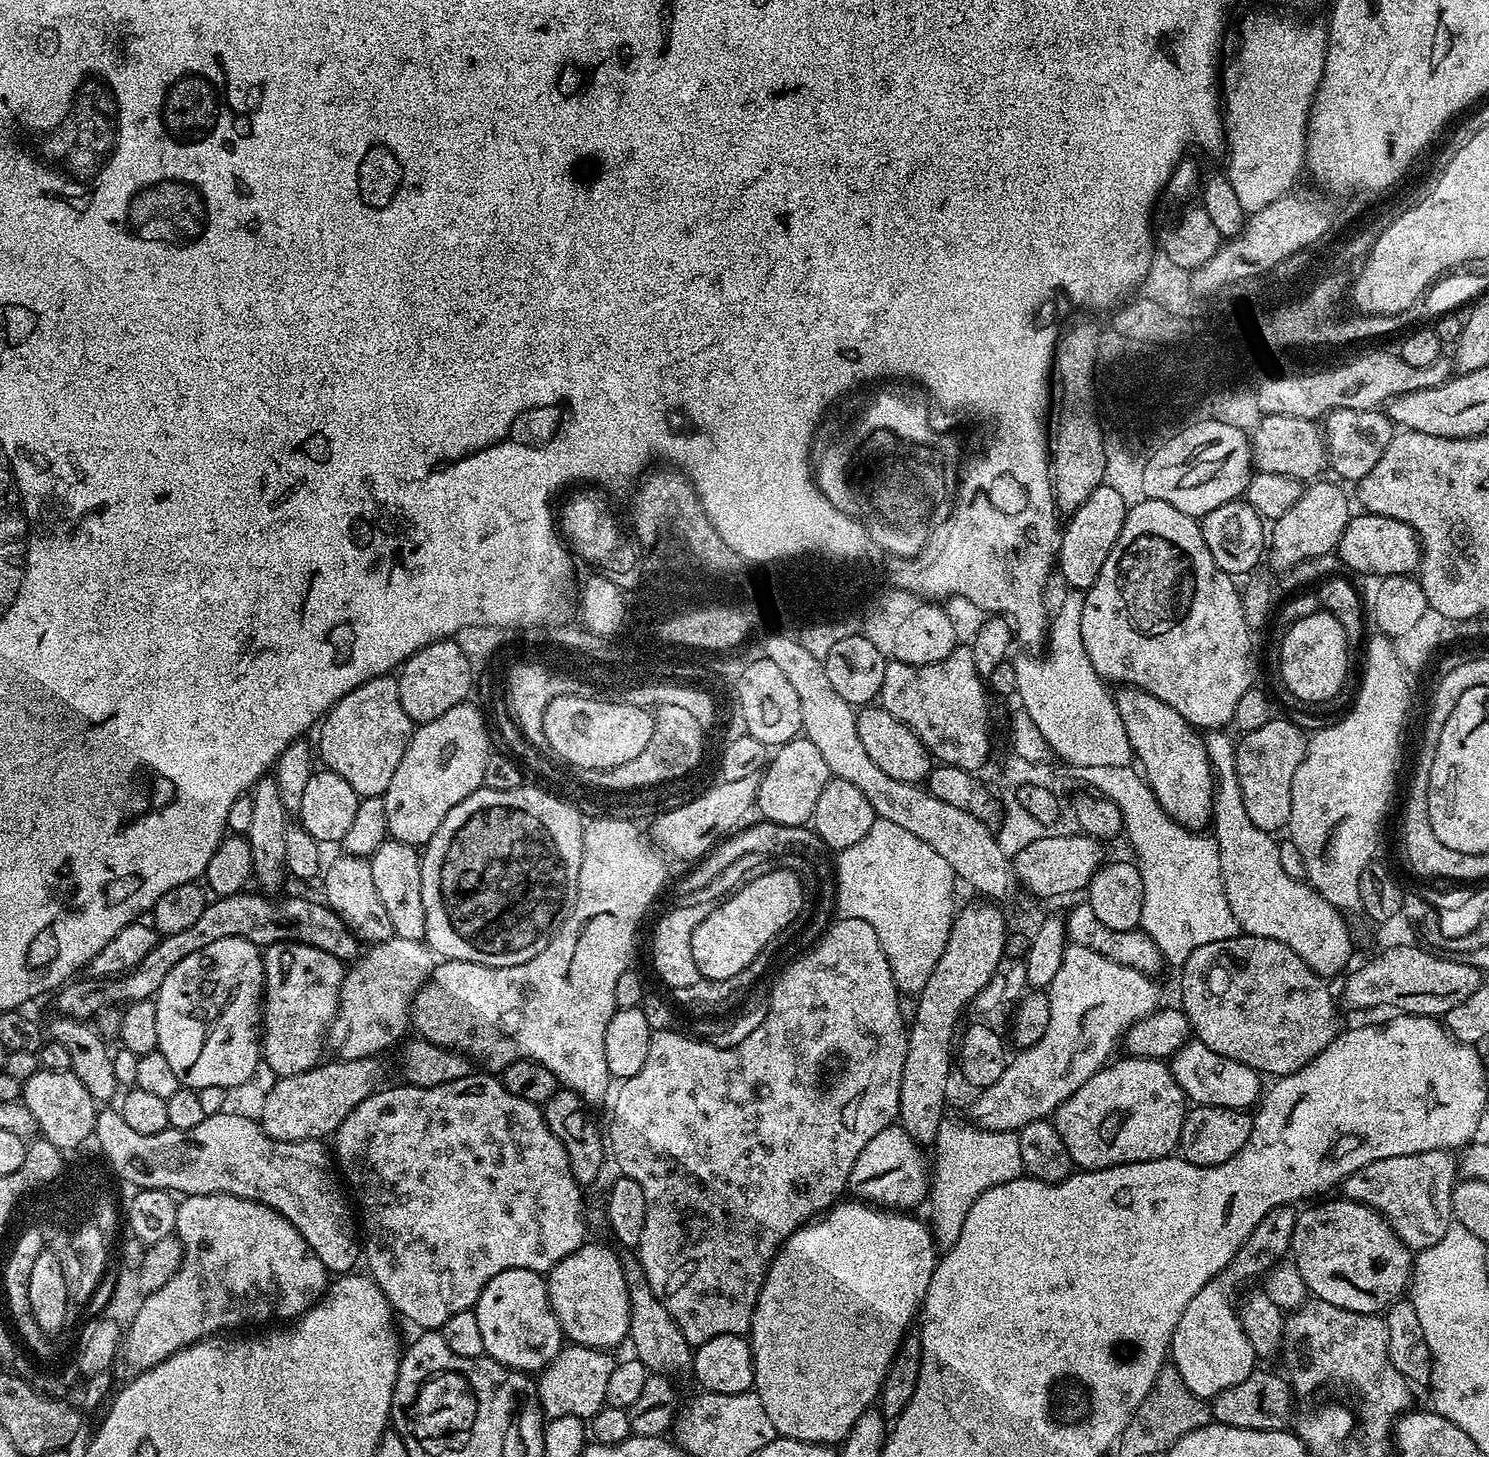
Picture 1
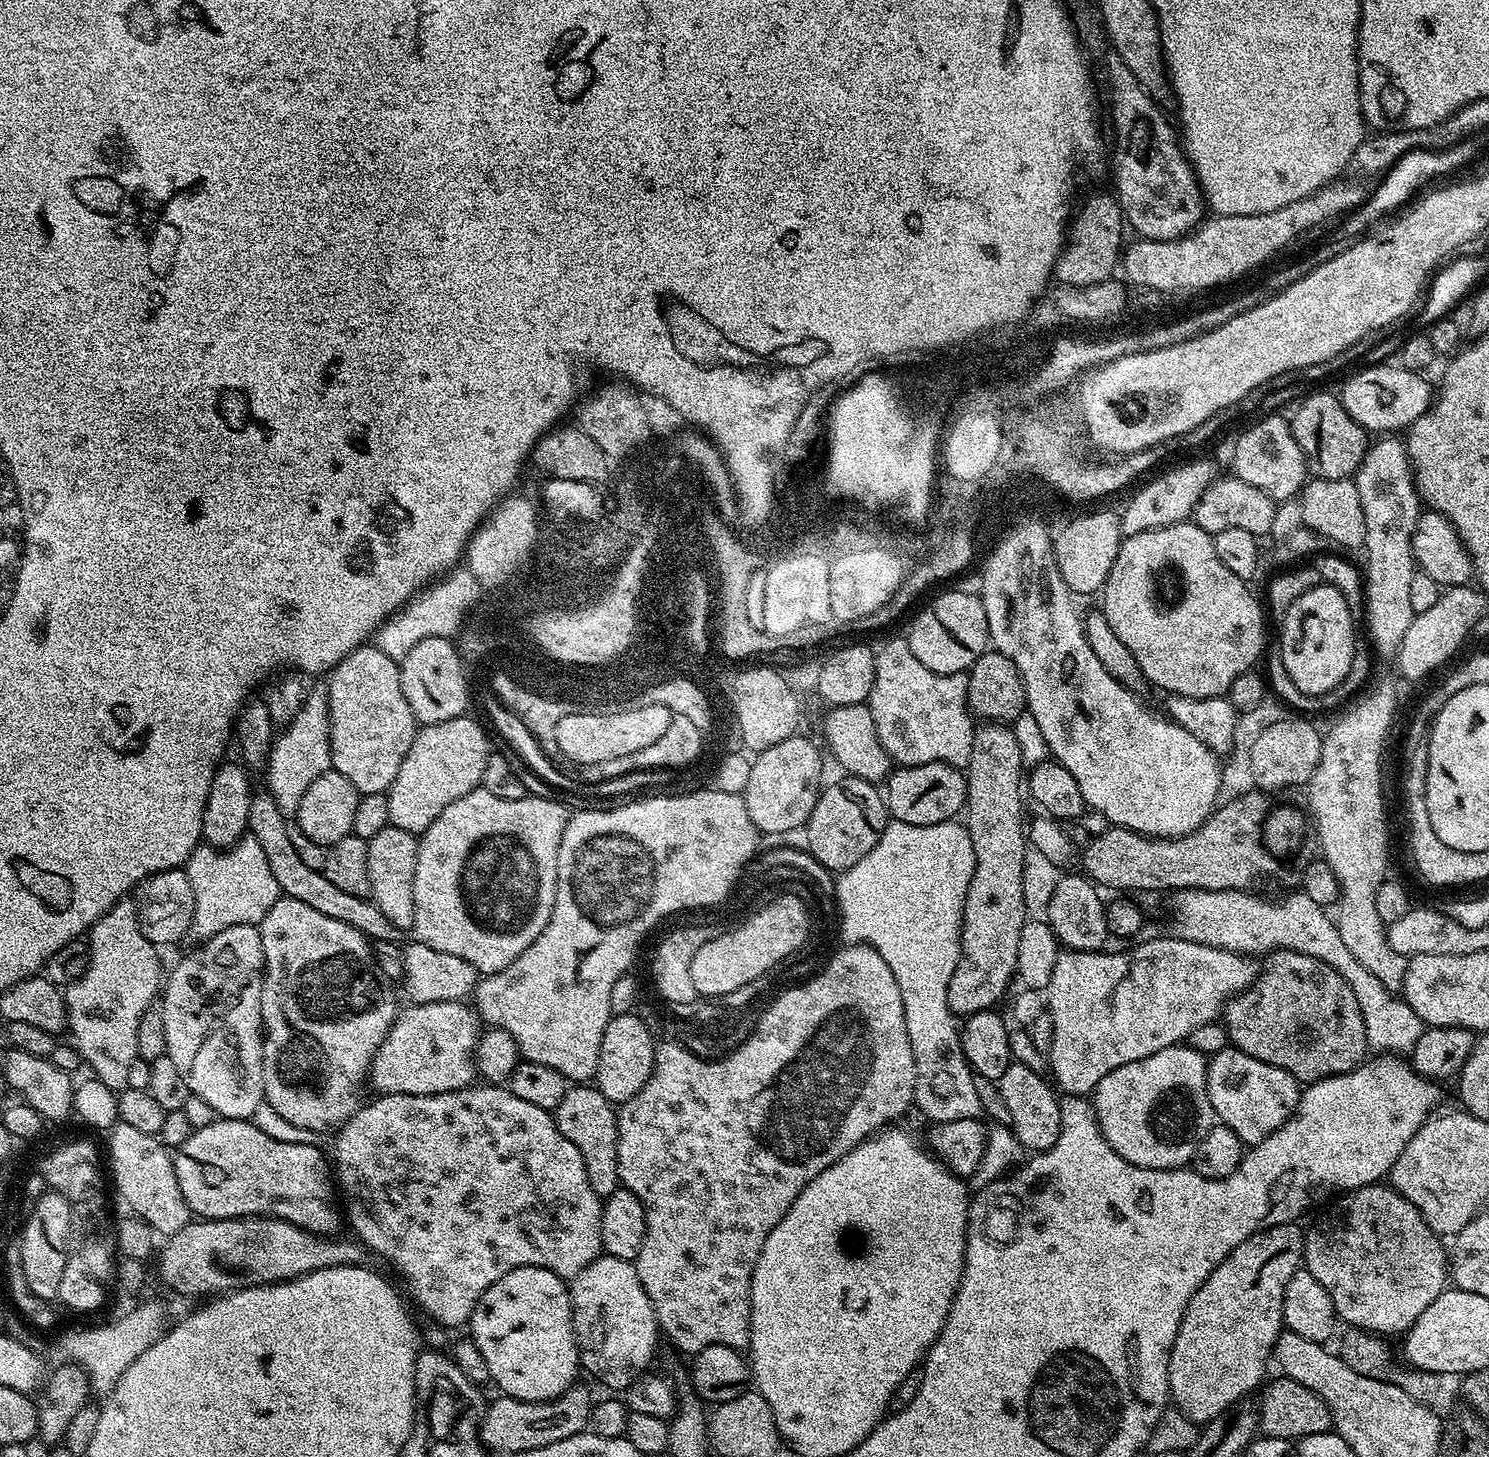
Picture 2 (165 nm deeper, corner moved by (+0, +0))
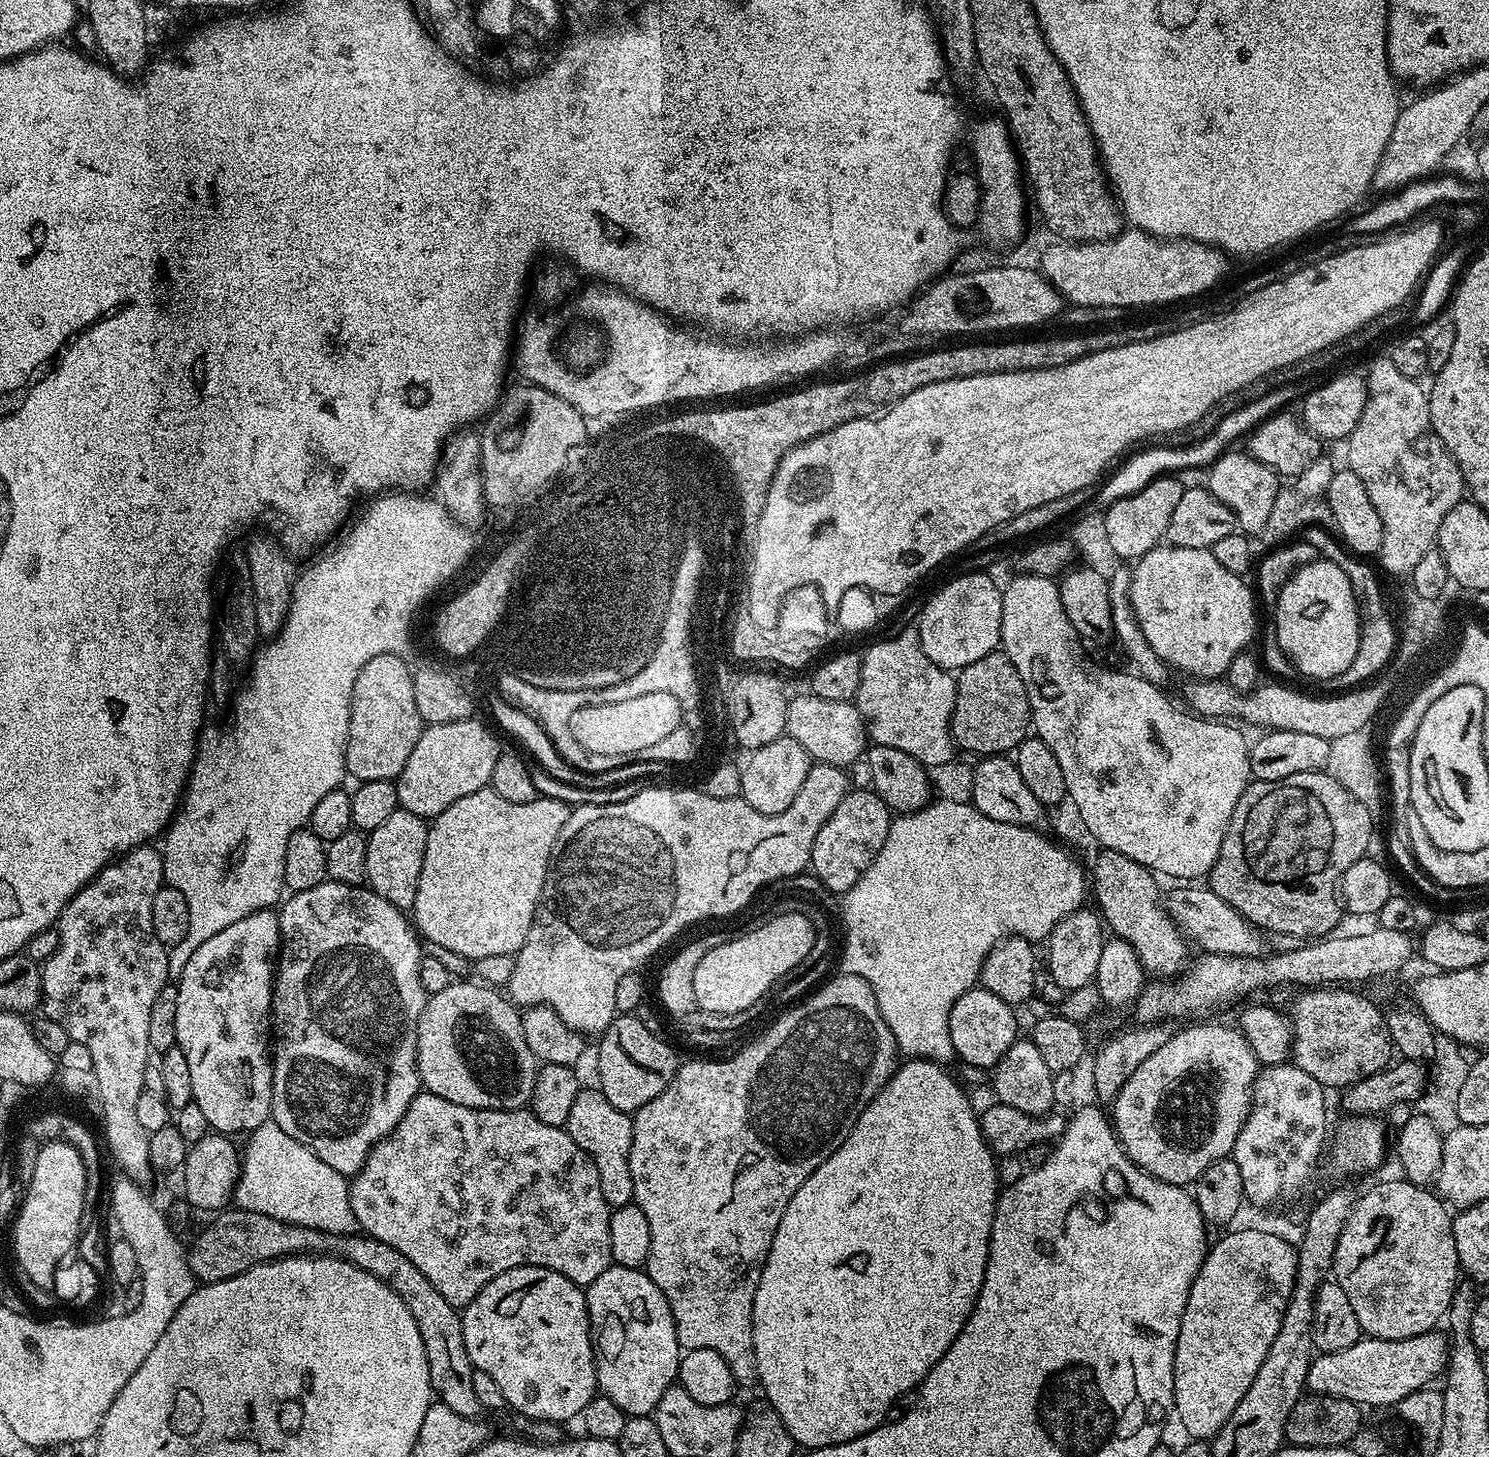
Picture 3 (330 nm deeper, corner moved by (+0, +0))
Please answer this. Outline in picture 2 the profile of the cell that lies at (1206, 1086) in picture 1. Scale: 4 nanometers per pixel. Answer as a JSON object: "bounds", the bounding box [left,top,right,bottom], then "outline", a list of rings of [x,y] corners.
{"bounds":[1208,1046,1302,1146],"outline":[[[1229,1046],[1212,1055],[1208,1062],[1208,1093],[1217,1121],[1225,1124],[1245,1146],[1262,1142],[1278,1131],[1300,1105],[1302,1085],[1286,1070],[1258,1062]]]}

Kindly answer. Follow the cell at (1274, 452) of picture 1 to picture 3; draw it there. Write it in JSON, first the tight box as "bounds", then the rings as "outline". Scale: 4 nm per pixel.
{"bounds":[1206,451,1282,538],"outline":[[[1236,451],[1225,452],[1207,469],[1206,487],[1214,494],[1214,498],[1218,498],[1218,502],[1230,506],[1230,510],[1236,516],[1239,531],[1256,538],[1259,537],[1262,526],[1266,526],[1270,510],[1274,510],[1274,498],[1278,498],[1282,480],[1270,466],[1254,459],[1247,451]]]}

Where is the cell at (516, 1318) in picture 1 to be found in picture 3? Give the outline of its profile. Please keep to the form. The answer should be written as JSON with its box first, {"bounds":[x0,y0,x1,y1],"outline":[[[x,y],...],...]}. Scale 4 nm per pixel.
{"bounds":[460,1264,598,1422],"outline":[[[529,1264],[514,1270],[506,1270],[506,1274],[498,1274],[494,1282],[490,1282],[481,1290],[478,1298],[468,1303],[467,1308],[463,1309],[460,1321],[462,1322],[462,1338],[466,1338],[466,1354],[470,1354],[473,1369],[482,1374],[490,1374],[490,1378],[494,1378],[494,1382],[502,1389],[502,1395],[506,1397],[508,1408],[511,1411],[514,1410],[513,1413],[527,1416],[529,1420],[565,1422],[564,1420],[572,1420],[575,1416],[577,1419],[583,1413],[585,1406],[598,1395],[596,1362],[592,1354],[592,1331],[588,1321],[588,1297],[585,1289],[581,1285],[570,1282],[570,1278],[554,1270],[546,1270],[542,1266],[530,1266]]]}

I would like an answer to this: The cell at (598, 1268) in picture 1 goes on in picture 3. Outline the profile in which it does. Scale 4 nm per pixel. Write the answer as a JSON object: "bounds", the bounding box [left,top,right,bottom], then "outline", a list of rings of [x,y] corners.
{"bounds":[587,1267,682,1416],"outline":[[[611,1267],[602,1270],[594,1282],[587,1285],[588,1321],[592,1331],[592,1354],[596,1362],[596,1387],[610,1402],[618,1405],[628,1416],[652,1416],[658,1398],[677,1383],[680,1375],[682,1349],[674,1330],[674,1314],[670,1302],[654,1286],[647,1271],[639,1268]]]}

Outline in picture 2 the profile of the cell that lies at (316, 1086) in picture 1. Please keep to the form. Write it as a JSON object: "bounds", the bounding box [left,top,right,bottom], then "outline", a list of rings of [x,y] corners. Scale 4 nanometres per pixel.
{"bounds":[367,1000,482,1096],"outline":[[[462,1000],[409,1003],[407,1007],[397,1011],[392,1028],[368,1068],[367,1079],[377,1088],[375,1091],[386,1096],[429,1096],[469,1087],[478,1076],[476,1044],[482,1035],[482,1021],[475,1007]]]}

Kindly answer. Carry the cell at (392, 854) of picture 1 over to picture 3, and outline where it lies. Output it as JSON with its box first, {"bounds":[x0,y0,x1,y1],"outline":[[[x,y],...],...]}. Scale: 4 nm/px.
{"bounds":[366,808,428,910],"outline":[[[396,808],[378,830],[367,833],[366,884],[395,908],[410,910],[418,898],[418,878],[422,878],[422,858],[426,858],[428,824],[425,817]]]}

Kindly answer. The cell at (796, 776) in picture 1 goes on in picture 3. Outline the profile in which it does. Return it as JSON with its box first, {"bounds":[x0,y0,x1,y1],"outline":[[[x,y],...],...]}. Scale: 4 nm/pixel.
{"bounds":[739,734,813,814],"outline":[[[786,734],[779,736],[774,742],[766,742],[766,746],[748,754],[740,769],[742,786],[739,797],[754,806],[758,814],[782,814],[782,810],[798,798],[798,790],[802,790],[802,782],[806,782],[806,774],[813,763],[812,757],[798,746],[798,742],[794,742],[794,738]]]}

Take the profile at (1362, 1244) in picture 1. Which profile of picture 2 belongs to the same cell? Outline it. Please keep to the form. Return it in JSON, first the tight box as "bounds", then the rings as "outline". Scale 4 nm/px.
{"bounds":[1303,1183,1450,1334],"outline":[[[1387,1183],[1367,1184],[1365,1188],[1356,1188],[1353,1192],[1341,1195],[1337,1200],[1340,1201],[1317,1224],[1307,1225],[1304,1233],[1303,1267],[1308,1268],[1310,1274],[1314,1274],[1314,1278],[1318,1278],[1318,1282],[1322,1282],[1326,1294],[1330,1294],[1330,1302],[1334,1302],[1337,1317],[1345,1325],[1360,1328],[1366,1333],[1373,1334],[1387,1334],[1386,1332],[1403,1334],[1407,1332],[1418,1318],[1418,1314],[1422,1314],[1422,1310],[1426,1310],[1426,1306],[1430,1306],[1430,1302],[1434,1302],[1434,1298],[1438,1298],[1438,1294],[1445,1291],[1446,1285],[1449,1283],[1450,1256],[1446,1251],[1445,1241],[1437,1236],[1434,1230],[1430,1230],[1430,1226],[1414,1206],[1414,1202],[1410,1202],[1405,1196],[1395,1192]]]}

